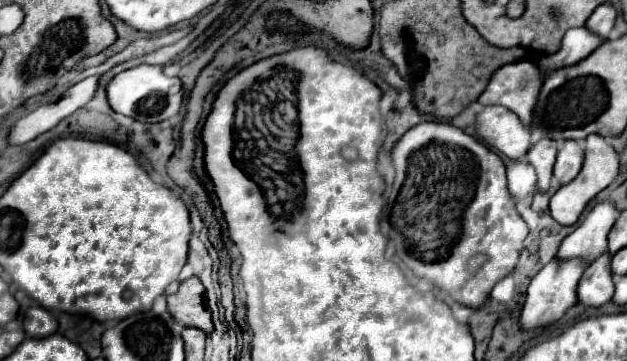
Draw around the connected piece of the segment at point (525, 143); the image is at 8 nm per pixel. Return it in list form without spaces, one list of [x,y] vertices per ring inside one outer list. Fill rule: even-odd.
[[[485,106],[475,122],[477,134],[501,154],[511,160],[519,160],[531,148],[531,132],[521,124],[519,116],[503,106]]]

